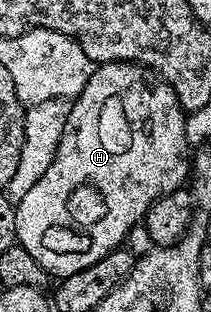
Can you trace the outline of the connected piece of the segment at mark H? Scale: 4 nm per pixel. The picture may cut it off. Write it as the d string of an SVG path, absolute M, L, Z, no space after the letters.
M132 61L102 63L94 66L92 77L87 81L87 85L83 85L80 95L72 100L71 104L67 123L63 128L62 139L59 141L58 151L55 153L54 160L51 161L50 168L16 204L17 243L23 249L27 249L27 253L31 253L31 257L35 257L35 261L39 261L41 268L53 277L79 273L79 269L87 269L87 265L95 265L95 261L99 261L99 257L118 250L124 244L121 242L129 235L129 227L135 226L136 223L138 226L144 220L150 205L161 195L182 190L191 175L191 144L185 132L187 112L183 110L181 103L177 100L172 85L166 83L149 68Z

